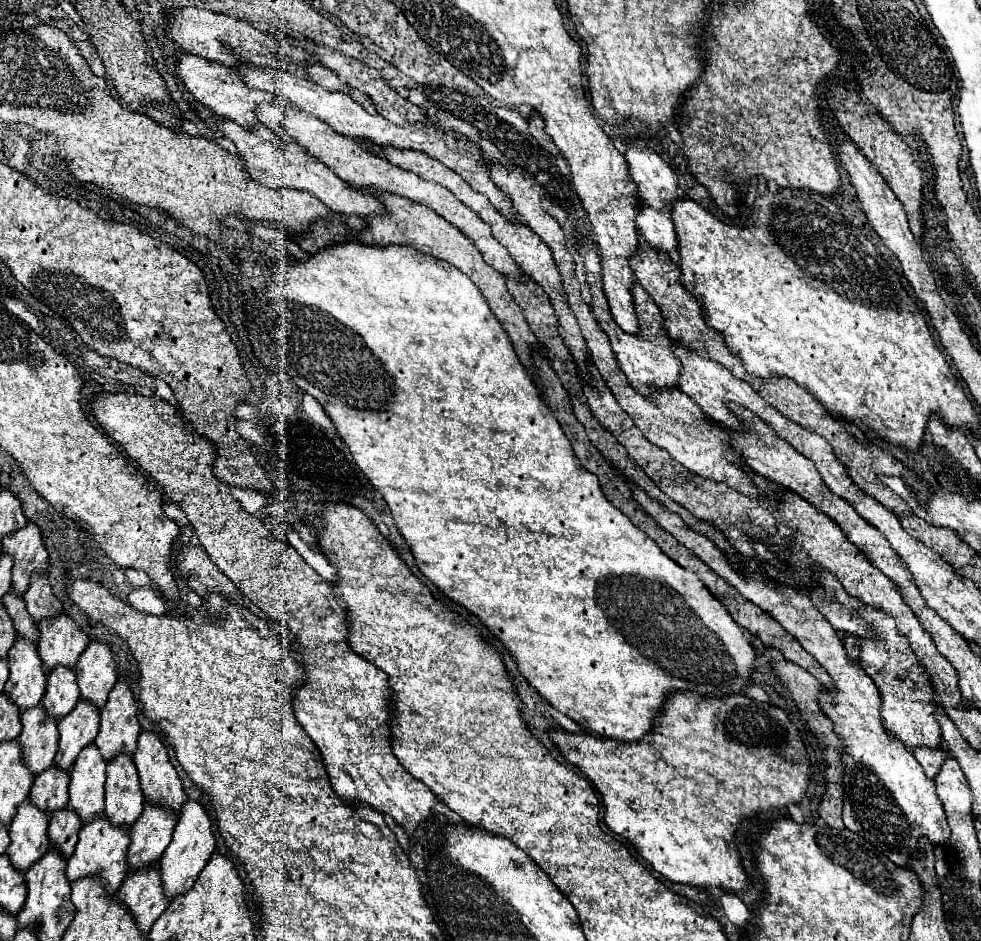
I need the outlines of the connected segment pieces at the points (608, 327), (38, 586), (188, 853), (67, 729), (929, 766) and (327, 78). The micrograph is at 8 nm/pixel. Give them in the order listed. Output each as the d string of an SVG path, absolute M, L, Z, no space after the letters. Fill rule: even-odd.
M591 237L580 239L576 245L578 253L584 257L584 267L586 267L586 281L590 285L590 293L592 293L592 313L596 317L596 321L600 323L600 327L604 329L604 333L610 339L612 351L616 355L616 363L620 367L620 371L626 375L626 379L630 381L630 385L634 385L634 389L638 389L640 393L650 393L652 389L664 389L664 387L676 387L678 381L678 371L680 371L680 361L672 355L672 339L666 335L664 325L662 325L662 317L658 313L658 307L654 305L652 297L642 289L640 283L634 283L630 293L632 293L632 301L634 301L634 311L638 317L638 335L630 335L630 333L622 333L622 329L616 325L616 321L610 315L606 297L604 297L603 283L601 277L600 258L596 255L596 245Z
M46 575L32 577L30 587L24 593L24 601L26 601L26 609L34 623L38 623L40 619L58 617L62 613L62 603L54 597Z
M188 801L182 807L180 819L174 827L172 843L168 845L162 859L158 861L160 881L162 881L162 889L164 889L164 895L166 895L168 901L178 897L178 893L184 895L186 891L192 889L192 885L196 883L200 871L210 861L214 849L216 849L216 841L214 841L214 835L212 835L212 829L210 829L210 819L208 819L206 809L198 801Z
M78 701L74 707L74 713L62 717L58 721L58 753L54 757L56 767L70 771L78 753L94 743L98 735L98 725L100 725L100 711L94 709L94 705L86 705L86 701Z
M914 747L914 757L918 759L918 763L922 765L922 769L924 769L924 773L928 777L936 777L936 773L940 771L940 765L946 759L946 753L940 751L940 749L920 749L920 747Z
M310 65L306 69L310 73L310 81L328 89L328 91L348 91L350 87L342 81L338 81L338 77L334 77L334 73L330 73L328 69L322 69L322 65Z

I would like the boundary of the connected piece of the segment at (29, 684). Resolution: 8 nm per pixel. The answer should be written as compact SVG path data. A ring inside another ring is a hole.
M16 639L8 653L10 677L4 687L4 695L20 709L40 705L42 693L46 691L46 673L42 671L42 661L38 657L36 645L30 641Z

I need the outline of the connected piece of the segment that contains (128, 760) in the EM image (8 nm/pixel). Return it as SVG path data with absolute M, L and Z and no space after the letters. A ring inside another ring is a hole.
M124 753L112 759L106 777L106 817L110 825L132 827L144 809L144 795L132 757Z

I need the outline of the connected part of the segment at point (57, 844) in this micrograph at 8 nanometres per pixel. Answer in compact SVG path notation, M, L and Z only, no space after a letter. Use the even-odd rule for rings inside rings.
M62 809L52 815L48 825L48 837L50 837L50 849L58 851L62 857L70 857L74 853L74 847L78 843L78 831L82 827L82 821L78 815L70 809Z

